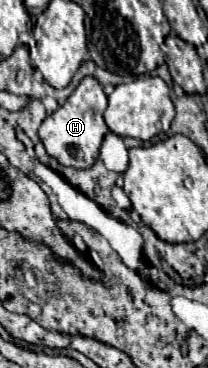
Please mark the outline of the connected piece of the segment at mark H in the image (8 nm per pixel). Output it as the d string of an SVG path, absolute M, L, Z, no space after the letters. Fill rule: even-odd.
M84 77L80 85L72 91L72 95L66 99L66 103L42 121L38 129L38 137L44 143L46 151L66 167L74 167L74 169L92 167L94 161L98 159L98 151L104 141L104 135L108 133L108 127L102 117L106 105L108 99L102 91L102 85L94 77Z

